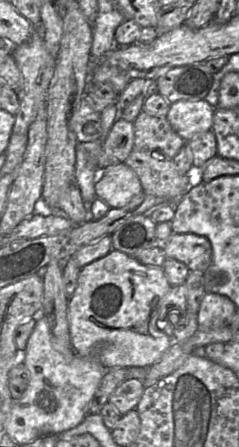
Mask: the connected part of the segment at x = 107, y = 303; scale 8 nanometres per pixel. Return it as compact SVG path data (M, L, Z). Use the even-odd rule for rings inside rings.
M114 249L82 267L76 289L68 300L70 342L75 354L97 357L106 369L149 367L157 363L173 344L157 326L159 303L170 288L162 267L144 265L135 257Z

